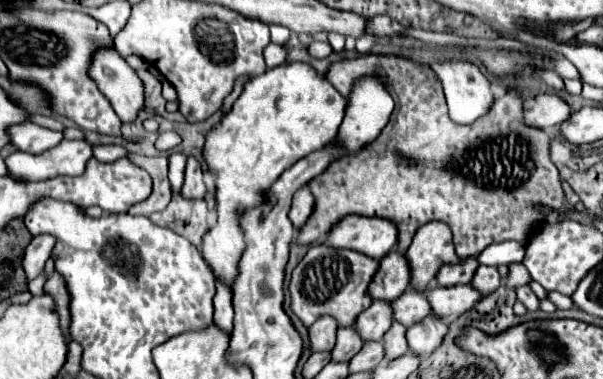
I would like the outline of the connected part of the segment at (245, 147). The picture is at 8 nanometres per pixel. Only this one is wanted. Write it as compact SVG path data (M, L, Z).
M284 63L252 77L232 109L206 133L202 155L208 169L216 175L218 221L204 235L200 253L216 281L232 289L238 277L240 259L246 249L246 237L240 225L242 213L256 207L270 211L270 205L274 205L274 199L268 195L270 185L298 159L332 143L344 111L346 99L310 65Z

